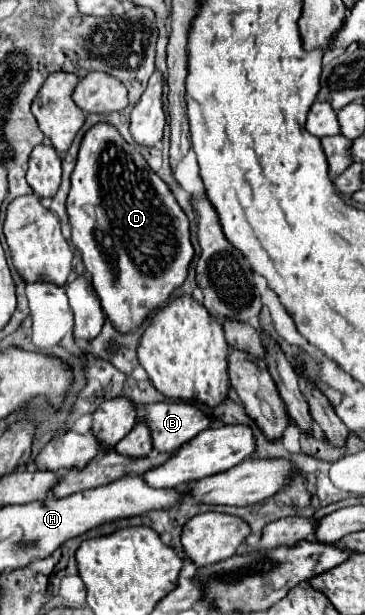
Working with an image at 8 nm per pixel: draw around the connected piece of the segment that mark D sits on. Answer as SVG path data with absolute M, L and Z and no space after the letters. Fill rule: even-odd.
M108 123L94 125L84 135L76 167L72 171L72 187L68 193L66 211L72 225L72 241L82 253L84 267L94 281L92 287L90 279L84 275L72 279L66 285L66 295L74 311L76 339L92 341L106 323L106 317L112 323L112 327L116 327L116 331L120 333L138 329L146 321L146 317L154 309L164 305L168 297L186 281L188 267L194 259L194 247L190 243L190 221L186 213L180 209L168 185L150 169L142 153L136 147L128 145L112 125Z

